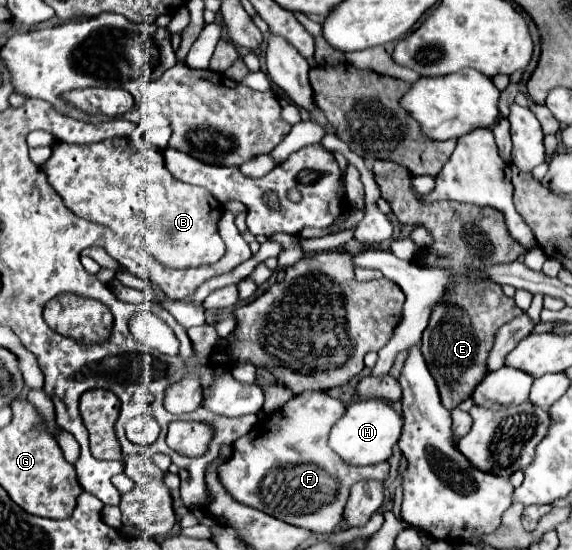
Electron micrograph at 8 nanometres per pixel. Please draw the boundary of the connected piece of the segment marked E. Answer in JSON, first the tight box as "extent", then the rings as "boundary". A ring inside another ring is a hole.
{"extent":[423,278,523,410],"boundary":[[[459,278],[453,290],[445,294],[445,300],[433,308],[429,326],[423,334],[423,358],[437,382],[443,406],[449,410],[467,400],[487,376],[487,356],[493,348],[497,330],[523,312],[515,306],[513,297],[505,296],[497,284],[483,282],[477,288],[479,292],[471,292],[471,286]]]}

